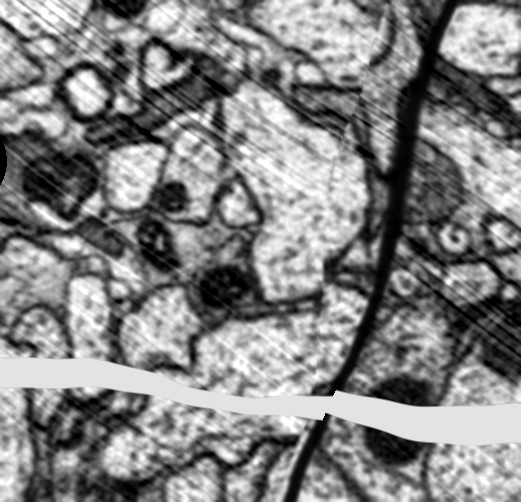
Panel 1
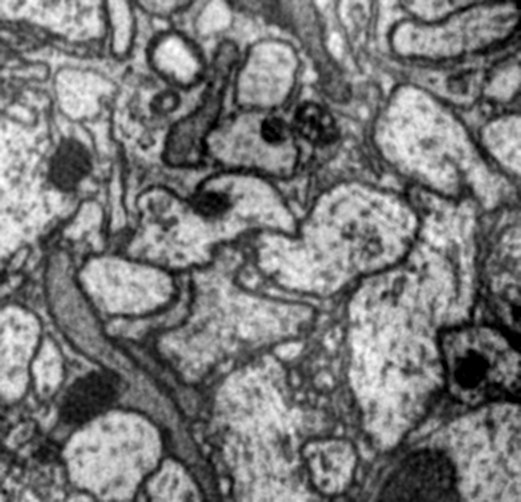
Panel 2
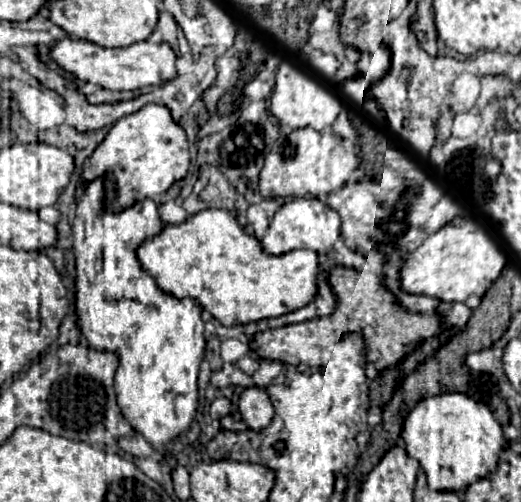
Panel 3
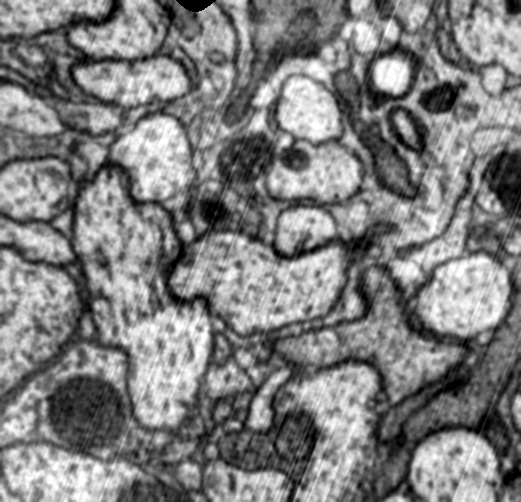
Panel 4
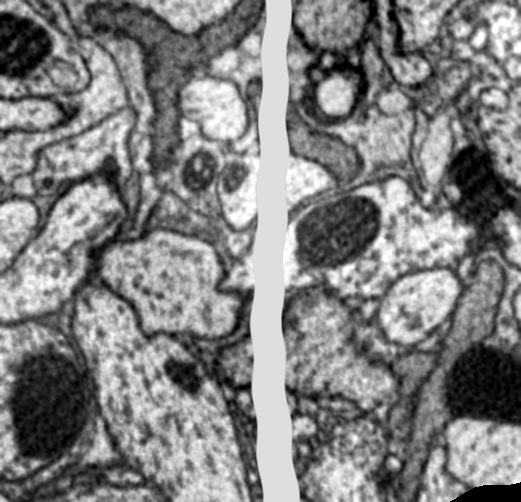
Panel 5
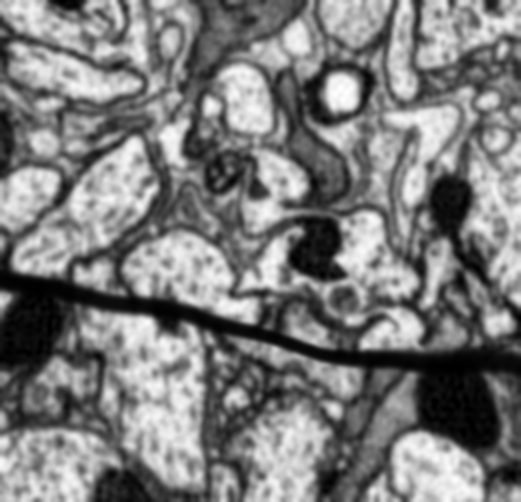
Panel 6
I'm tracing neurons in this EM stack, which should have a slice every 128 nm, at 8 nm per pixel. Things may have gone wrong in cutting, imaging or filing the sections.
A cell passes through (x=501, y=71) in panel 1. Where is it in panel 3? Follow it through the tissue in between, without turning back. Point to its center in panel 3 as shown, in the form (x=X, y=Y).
(x=456, y=440)

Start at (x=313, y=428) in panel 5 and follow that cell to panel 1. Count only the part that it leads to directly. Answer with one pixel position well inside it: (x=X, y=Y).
(x=404, y=281)

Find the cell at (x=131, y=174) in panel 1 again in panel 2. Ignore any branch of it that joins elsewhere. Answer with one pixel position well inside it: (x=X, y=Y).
(x=264, y=81)

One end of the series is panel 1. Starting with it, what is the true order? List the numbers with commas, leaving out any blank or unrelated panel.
1, 4, 3, 2, 6, 5

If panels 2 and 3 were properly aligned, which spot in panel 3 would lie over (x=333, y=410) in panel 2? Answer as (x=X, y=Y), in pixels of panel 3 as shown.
(x=215, y=441)

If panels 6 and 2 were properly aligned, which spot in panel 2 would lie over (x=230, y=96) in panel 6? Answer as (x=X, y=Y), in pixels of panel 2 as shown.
(x=296, y=68)

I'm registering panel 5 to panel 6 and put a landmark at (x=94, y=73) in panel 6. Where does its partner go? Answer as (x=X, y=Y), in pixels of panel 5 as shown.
(x=44, y=103)

